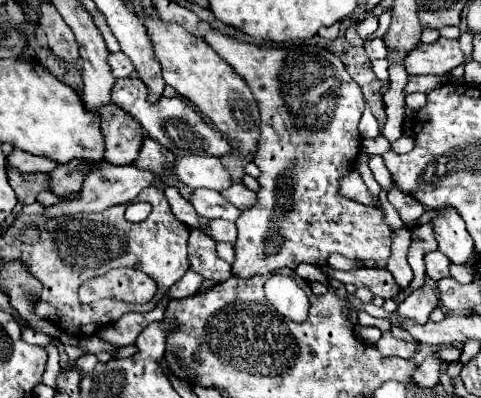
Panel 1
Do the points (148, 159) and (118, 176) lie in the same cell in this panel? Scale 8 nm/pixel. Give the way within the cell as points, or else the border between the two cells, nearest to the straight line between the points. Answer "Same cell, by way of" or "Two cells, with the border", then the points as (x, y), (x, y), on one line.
Two cells, with the border (134, 164), (136, 167), (138, 167), (138, 169), (152, 172), (153, 176), (155, 176), (157, 180)

